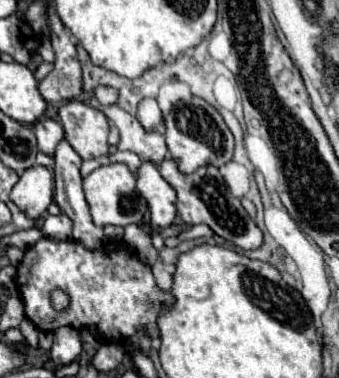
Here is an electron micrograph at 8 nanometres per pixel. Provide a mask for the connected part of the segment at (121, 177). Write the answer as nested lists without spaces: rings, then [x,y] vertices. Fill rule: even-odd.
[[[119,162],[101,166],[93,170],[87,178],[83,178],[83,192],[89,204],[93,222],[101,228],[107,224],[115,224],[115,226],[139,224],[147,212],[147,202],[137,192],[137,186],[135,186],[135,174],[125,164],[119,164]]]

